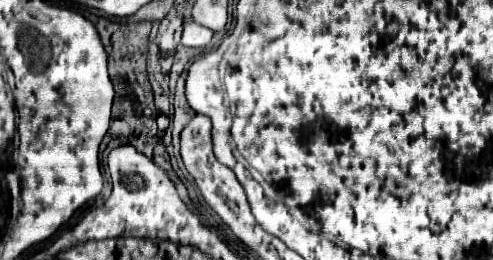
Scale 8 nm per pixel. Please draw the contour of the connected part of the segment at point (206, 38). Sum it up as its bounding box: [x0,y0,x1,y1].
[182,22,212,48]

